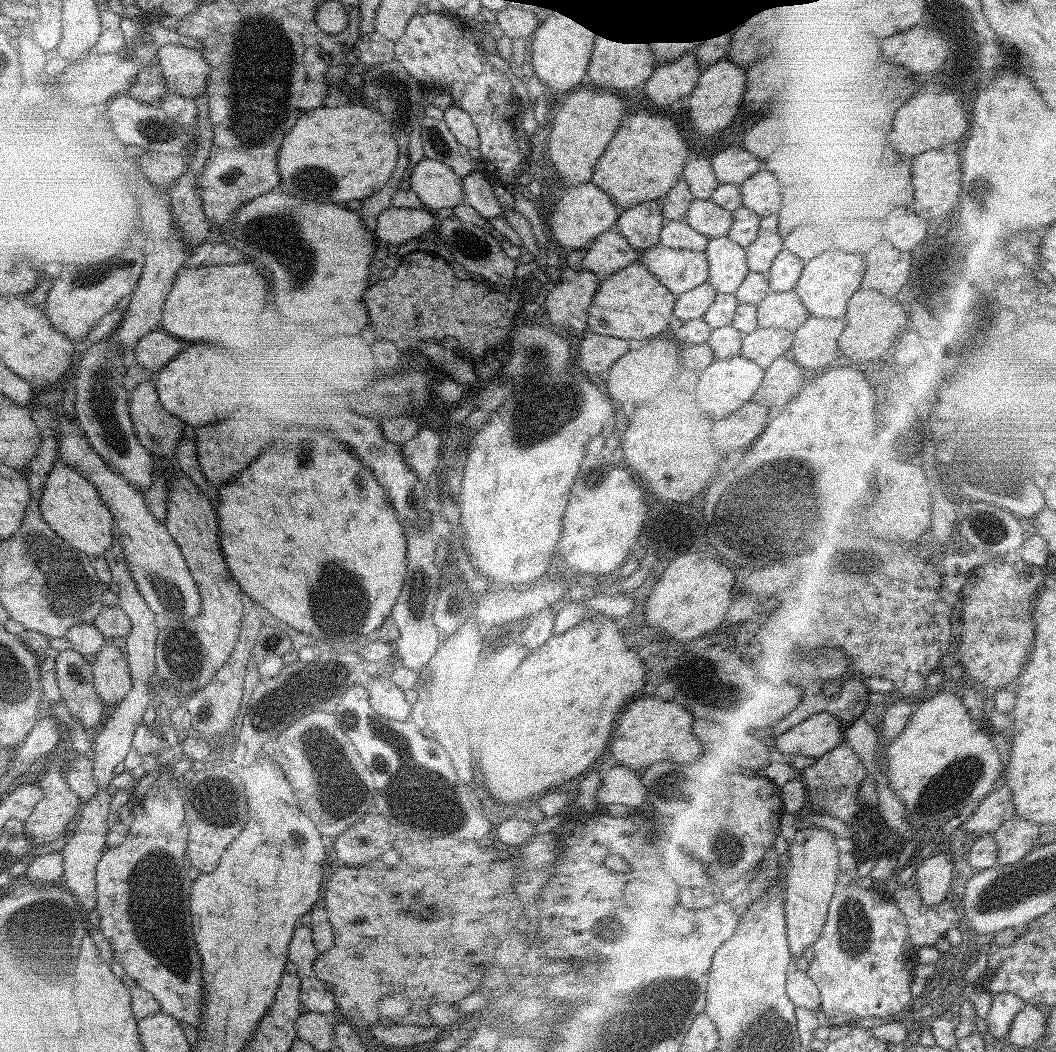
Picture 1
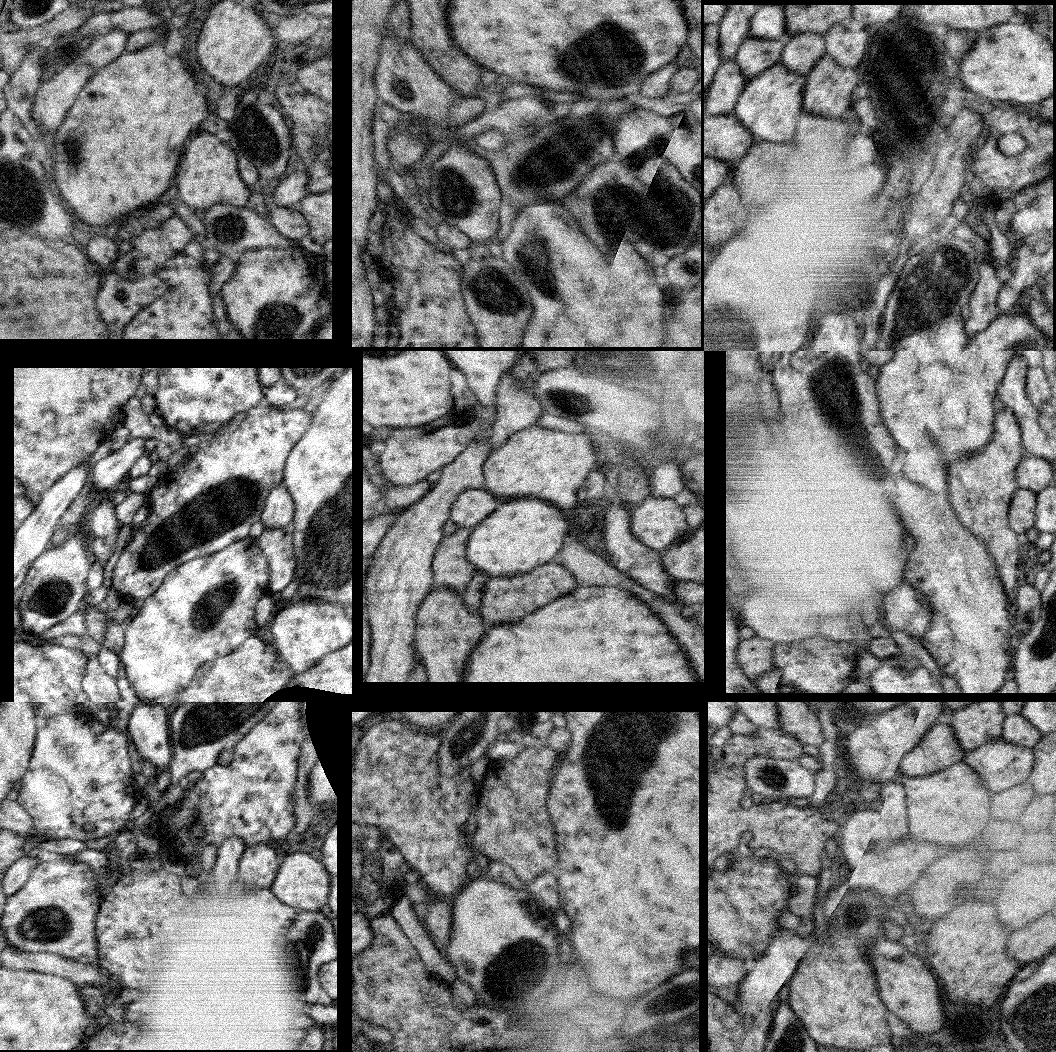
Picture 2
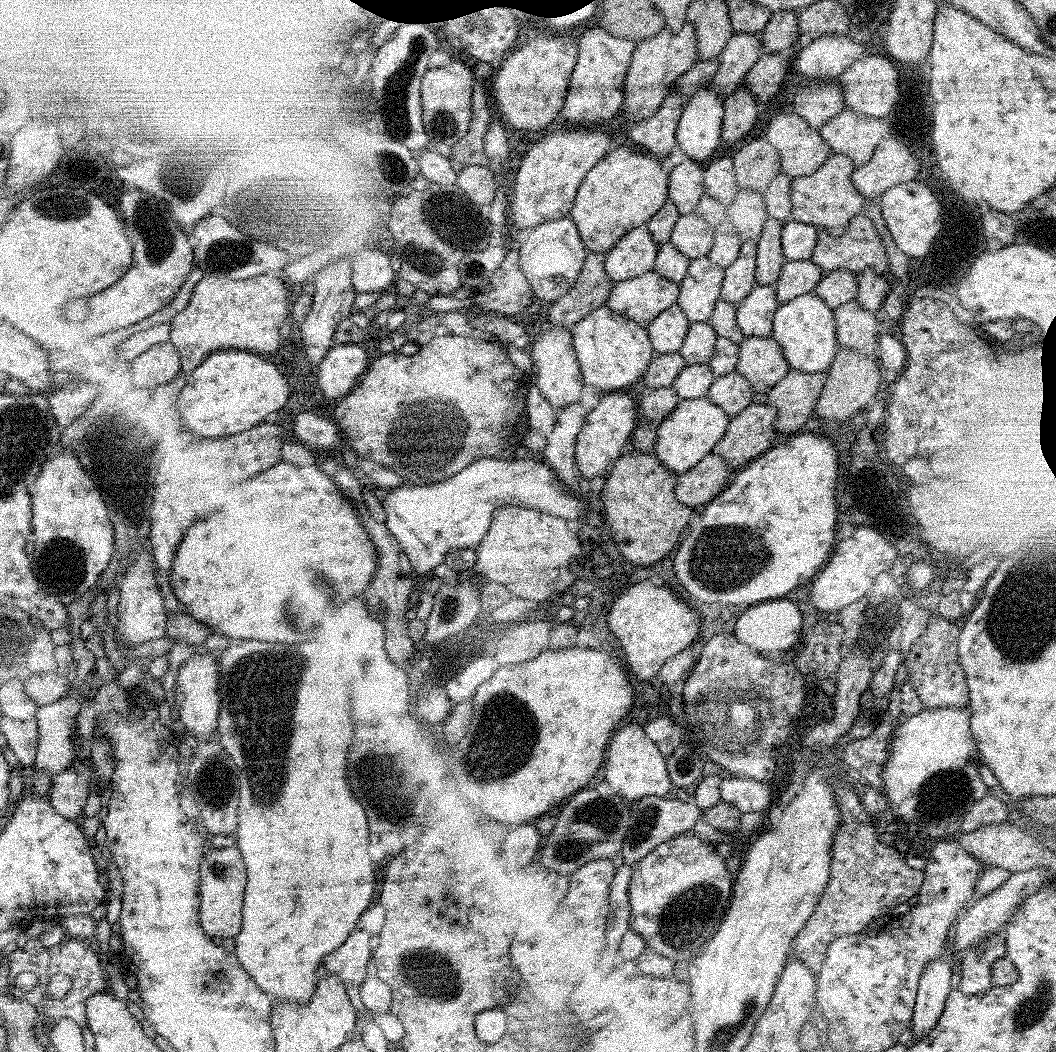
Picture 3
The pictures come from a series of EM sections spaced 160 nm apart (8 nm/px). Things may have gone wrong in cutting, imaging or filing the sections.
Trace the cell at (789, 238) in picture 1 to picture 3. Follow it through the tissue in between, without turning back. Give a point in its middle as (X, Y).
(798, 278)

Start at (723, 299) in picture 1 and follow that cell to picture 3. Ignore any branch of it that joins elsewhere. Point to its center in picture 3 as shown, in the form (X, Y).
(700, 341)

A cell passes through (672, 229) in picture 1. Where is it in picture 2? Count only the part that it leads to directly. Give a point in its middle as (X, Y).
(1017, 730)

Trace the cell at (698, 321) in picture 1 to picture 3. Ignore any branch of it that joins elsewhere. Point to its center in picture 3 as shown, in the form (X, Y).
(662, 372)

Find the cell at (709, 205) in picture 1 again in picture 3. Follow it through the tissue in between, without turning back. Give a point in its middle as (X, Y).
(695, 237)

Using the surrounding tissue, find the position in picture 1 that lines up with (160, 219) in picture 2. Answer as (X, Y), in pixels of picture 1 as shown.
(589, 796)

